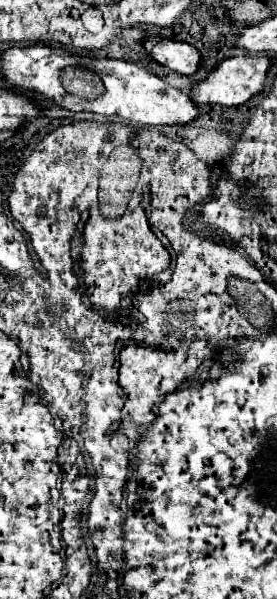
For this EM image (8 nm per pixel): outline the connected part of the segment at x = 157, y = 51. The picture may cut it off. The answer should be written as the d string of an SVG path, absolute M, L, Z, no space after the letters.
M158 35L146 37L144 47L154 61L170 67L172 71L176 71L180 75L194 75L202 61L202 55L198 53L196 47L182 43L182 41L164 39Z

